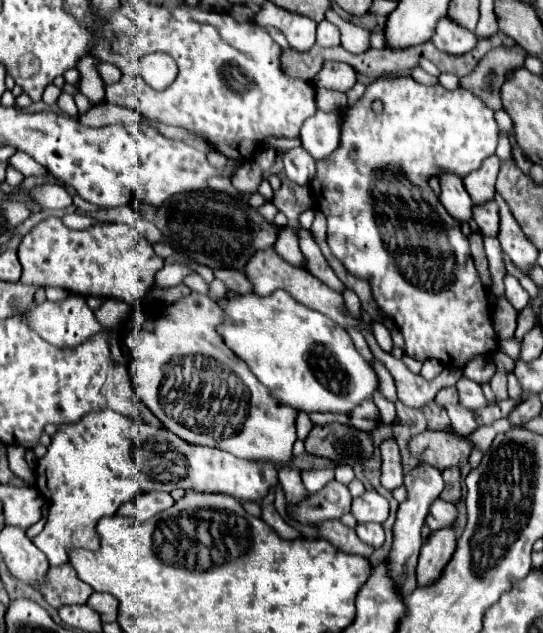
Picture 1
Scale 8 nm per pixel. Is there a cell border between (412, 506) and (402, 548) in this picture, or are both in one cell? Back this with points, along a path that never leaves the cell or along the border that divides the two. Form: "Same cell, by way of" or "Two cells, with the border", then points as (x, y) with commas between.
Same cell, by way of (406, 541)

